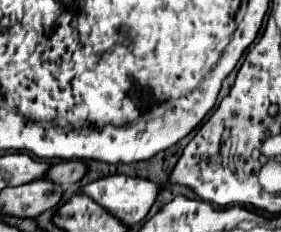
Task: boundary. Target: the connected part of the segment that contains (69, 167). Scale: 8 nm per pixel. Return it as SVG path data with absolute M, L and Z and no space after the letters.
M69 160L69 162L59 162L49 168L47 178L53 182L59 182L61 186L69 186L79 182L87 172L87 166L83 160Z

